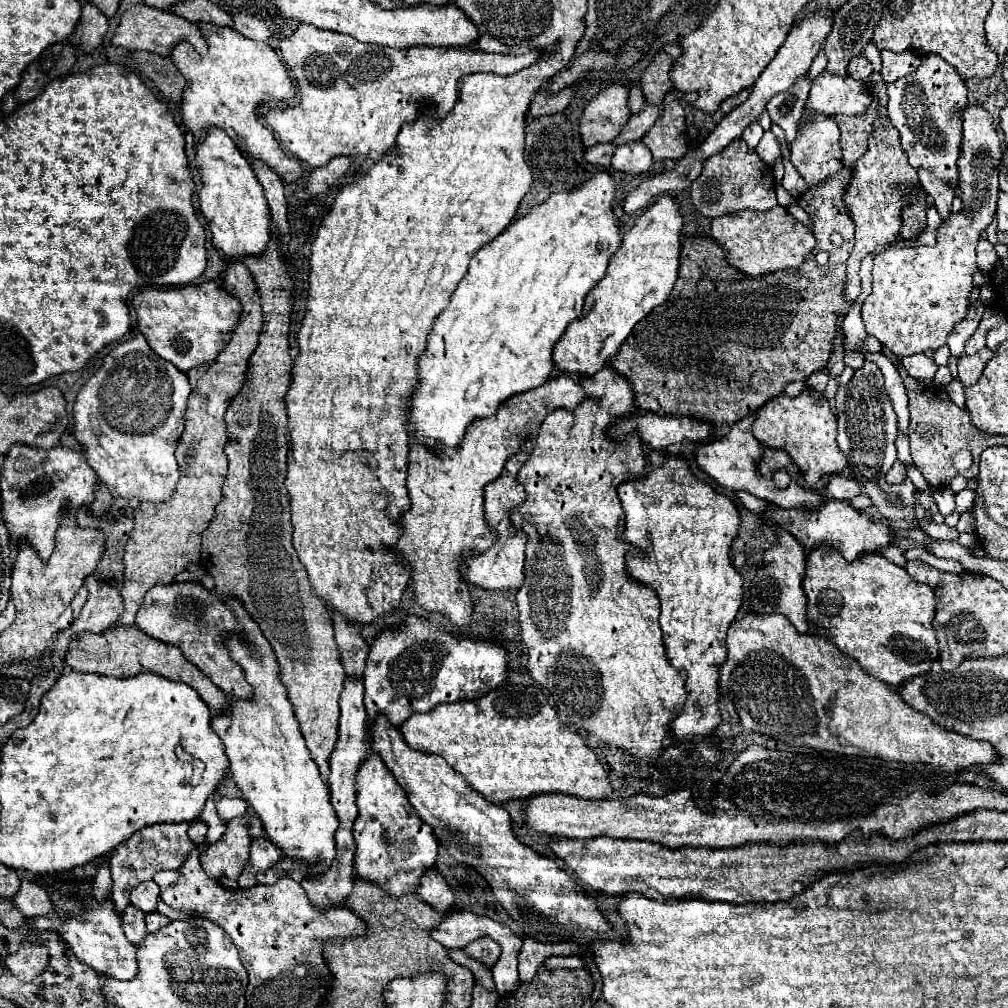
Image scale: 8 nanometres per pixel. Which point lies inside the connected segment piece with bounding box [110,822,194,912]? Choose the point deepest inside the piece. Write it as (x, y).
(165, 846)

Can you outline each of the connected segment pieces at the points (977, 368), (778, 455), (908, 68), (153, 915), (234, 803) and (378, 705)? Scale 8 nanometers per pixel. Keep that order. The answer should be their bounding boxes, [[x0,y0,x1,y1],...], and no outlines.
[[958,348,992,386],[758,448,792,478],[882,50,920,82],[146,912,170,932],[216,798,248,822],[364,616,506,736]]

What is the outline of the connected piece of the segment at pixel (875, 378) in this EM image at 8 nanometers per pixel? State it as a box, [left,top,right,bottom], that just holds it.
[836,360,920,528]

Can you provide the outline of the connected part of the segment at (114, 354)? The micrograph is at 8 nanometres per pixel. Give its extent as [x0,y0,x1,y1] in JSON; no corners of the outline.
[74,334,190,502]

